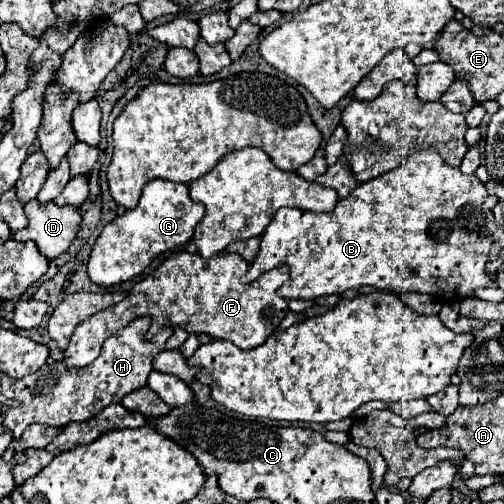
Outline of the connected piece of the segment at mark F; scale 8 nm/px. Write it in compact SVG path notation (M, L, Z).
M187 251L175 253L153 275L139 281L123 303L117 303L107 311L99 311L99 315L93 315L75 329L75 335L65 349L63 361L67 369L85 367L95 361L107 337L143 315L161 315L171 327L183 327L187 333L207 333L217 339L227 339L239 349L255 349L263 345L289 311L287 299L277 295L277 289L287 281L289 273L287 267L277 267L263 273L255 283L243 285L235 277L239 271L247 271L247 263L235 253L221 253L215 259L201 259Z

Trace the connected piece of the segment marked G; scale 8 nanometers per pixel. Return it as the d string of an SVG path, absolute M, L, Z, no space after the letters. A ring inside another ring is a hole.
M153 179L143 189L139 205L111 221L99 235L87 263L87 273L91 281L103 287L113 287L141 275L153 259L191 241L195 225L203 219L203 215L203 203L195 203L189 199L187 185Z

